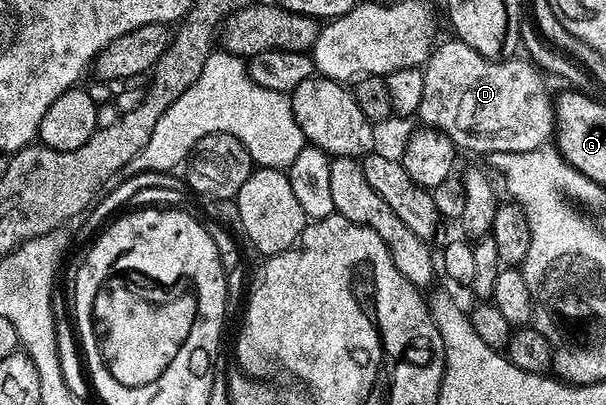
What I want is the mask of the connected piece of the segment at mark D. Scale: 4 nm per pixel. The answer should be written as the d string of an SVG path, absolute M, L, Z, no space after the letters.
M450 38L450 40L442 39L440 43L434 47L428 56L428 60L423 65L423 98L419 102L416 115L421 116L420 123L430 128L438 128L443 134L447 134L447 138L451 138L458 149L469 152L485 152L484 154L494 154L497 152L521 152L527 150L535 150L550 143L551 137L555 132L555 104L549 100L549 92L545 89L542 73L528 59L510 58L508 60L488 60L483 58L483 54L479 54L475 50L471 50L471 46L467 46L462 40Z

